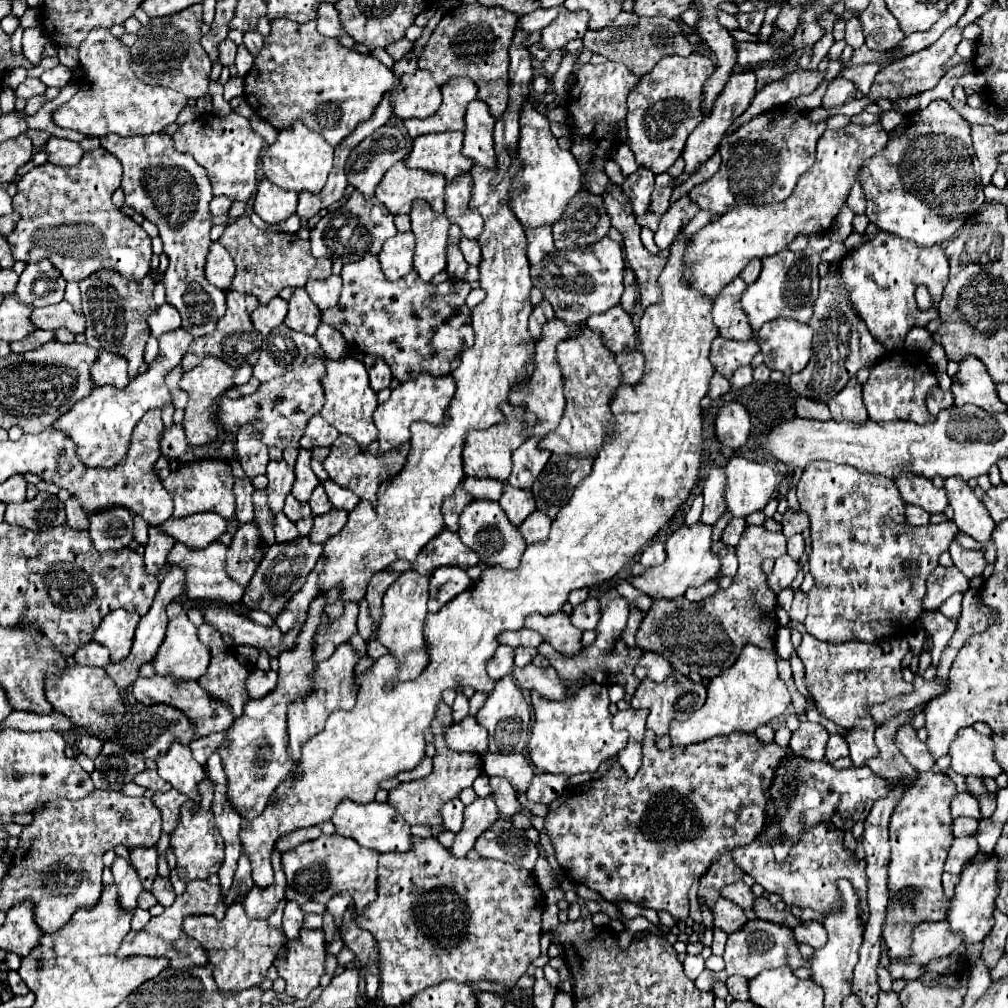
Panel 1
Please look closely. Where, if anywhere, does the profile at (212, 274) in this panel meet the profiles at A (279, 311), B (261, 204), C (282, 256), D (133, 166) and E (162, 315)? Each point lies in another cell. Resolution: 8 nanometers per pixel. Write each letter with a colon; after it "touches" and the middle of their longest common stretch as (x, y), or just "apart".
A: apart
B: apart
C: touches (232, 259)
D: touches (204, 272)
E: apart

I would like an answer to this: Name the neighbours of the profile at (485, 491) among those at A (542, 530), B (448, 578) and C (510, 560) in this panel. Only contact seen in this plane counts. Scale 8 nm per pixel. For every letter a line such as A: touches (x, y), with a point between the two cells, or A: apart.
A: apart
B: apart
C: touches (486, 499)

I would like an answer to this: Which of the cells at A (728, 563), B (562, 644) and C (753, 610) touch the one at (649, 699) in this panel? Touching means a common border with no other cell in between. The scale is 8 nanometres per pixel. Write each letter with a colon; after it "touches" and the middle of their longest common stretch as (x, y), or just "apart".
A: apart
B: apart
C: touches (680, 674)

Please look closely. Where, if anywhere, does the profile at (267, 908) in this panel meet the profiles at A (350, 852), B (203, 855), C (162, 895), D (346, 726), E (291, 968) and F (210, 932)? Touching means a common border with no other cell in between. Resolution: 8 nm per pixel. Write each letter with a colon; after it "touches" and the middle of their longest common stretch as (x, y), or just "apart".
A: touches (282, 866)
B: apart
C: apart
D: touches (271, 861)
E: apart
F: touches (253, 918)

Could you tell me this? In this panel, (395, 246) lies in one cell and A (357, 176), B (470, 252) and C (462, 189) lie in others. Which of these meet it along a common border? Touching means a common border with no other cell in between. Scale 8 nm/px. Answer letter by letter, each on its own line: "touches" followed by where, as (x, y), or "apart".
A: apart
B: apart
C: apart

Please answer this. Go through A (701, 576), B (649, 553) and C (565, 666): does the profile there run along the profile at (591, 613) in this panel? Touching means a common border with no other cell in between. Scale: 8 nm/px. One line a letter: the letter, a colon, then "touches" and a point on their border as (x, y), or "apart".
A: apart
B: apart
C: touches (600, 612)

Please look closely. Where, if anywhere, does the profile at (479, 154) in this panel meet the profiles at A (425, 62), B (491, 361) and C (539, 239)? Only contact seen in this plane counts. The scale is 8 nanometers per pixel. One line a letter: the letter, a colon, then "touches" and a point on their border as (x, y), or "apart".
A: touches (487, 107)
B: touches (484, 168)
C: apart

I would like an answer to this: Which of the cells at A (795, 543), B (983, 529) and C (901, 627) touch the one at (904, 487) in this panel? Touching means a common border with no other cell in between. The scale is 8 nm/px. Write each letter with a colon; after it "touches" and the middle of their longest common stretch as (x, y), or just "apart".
A: apart
B: touches (946, 495)
C: touches (898, 492)

